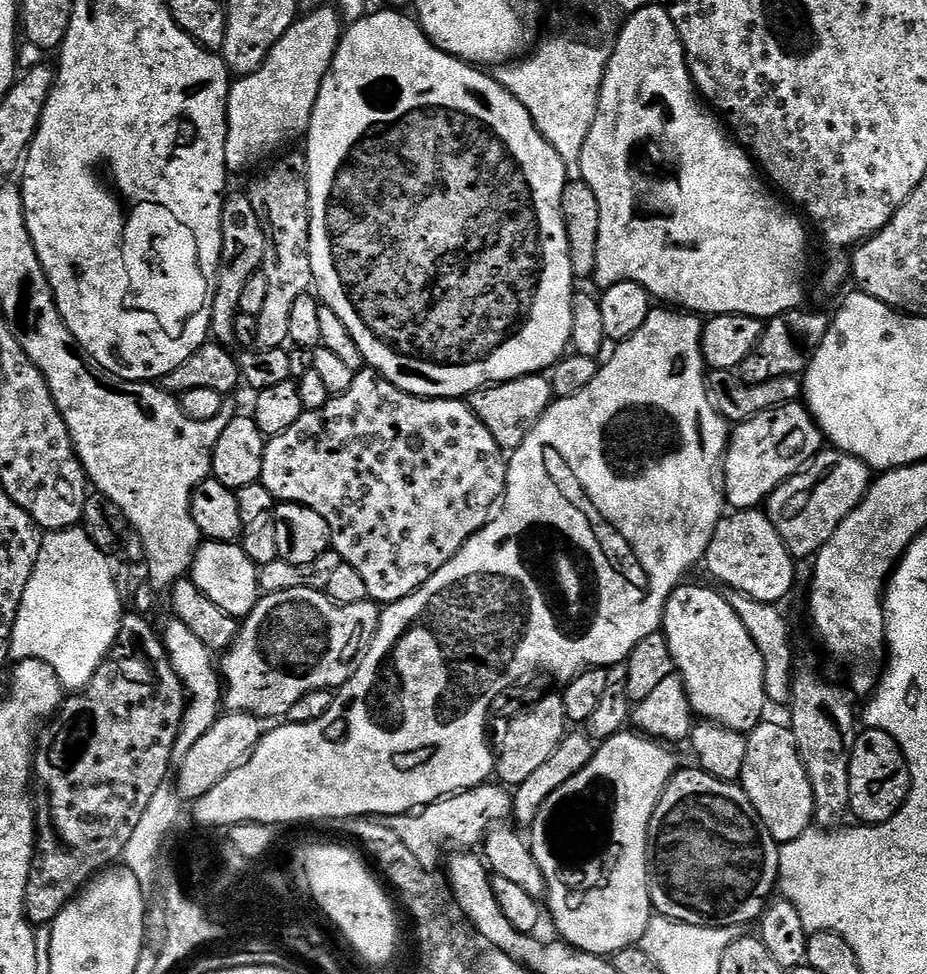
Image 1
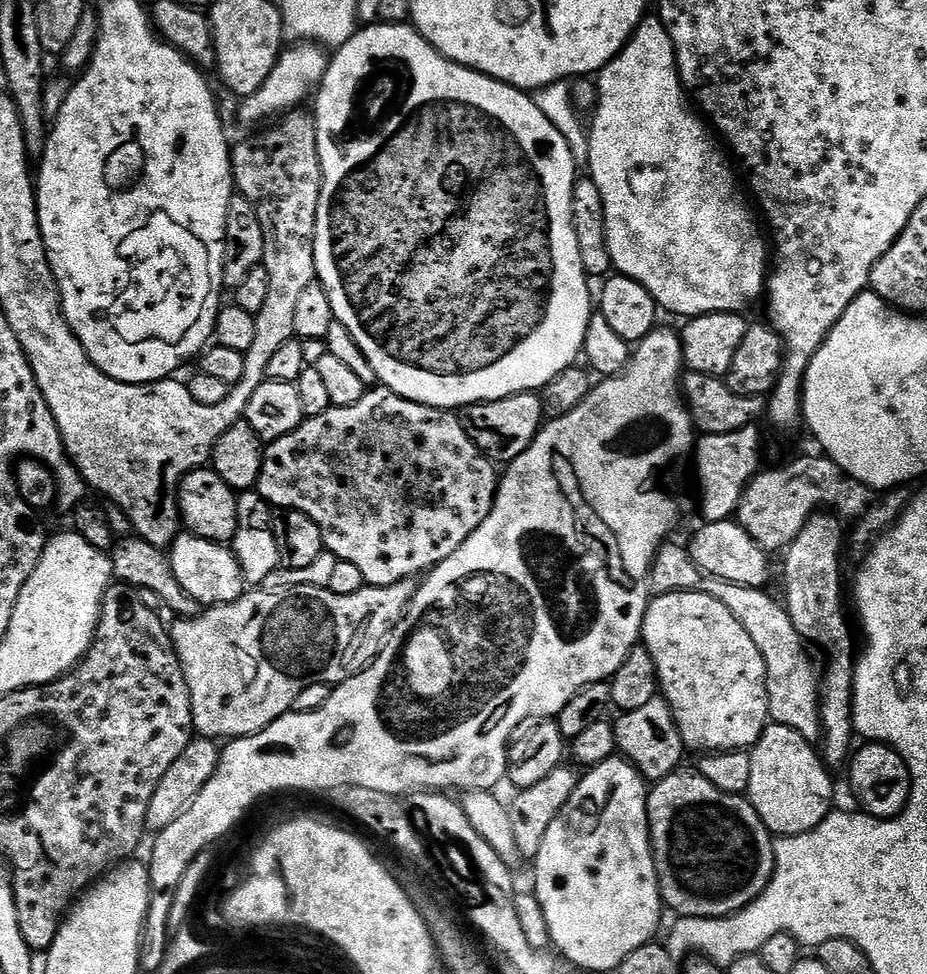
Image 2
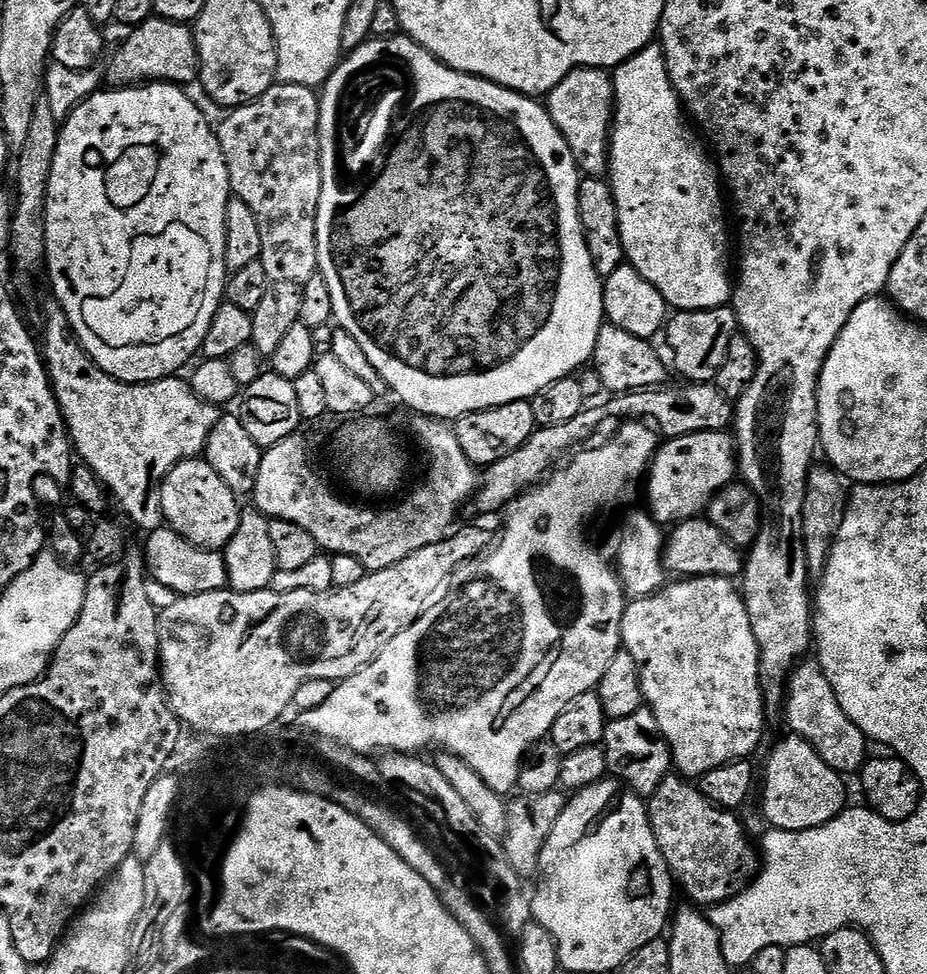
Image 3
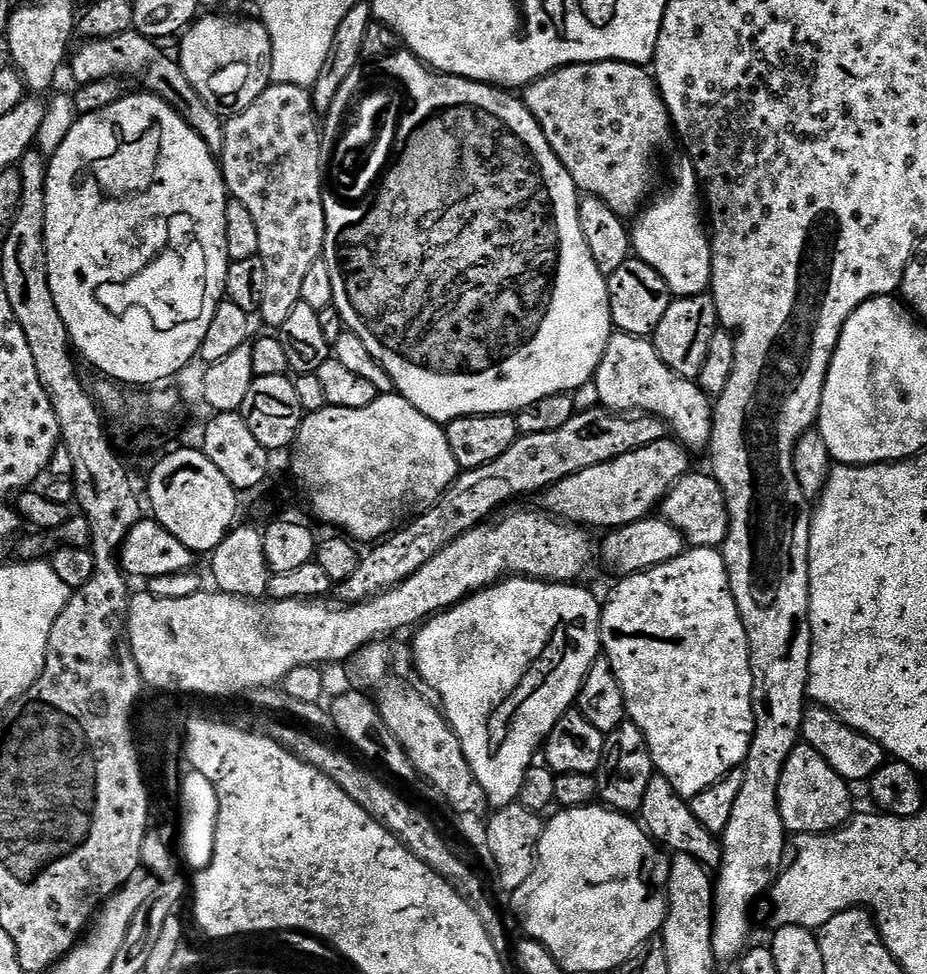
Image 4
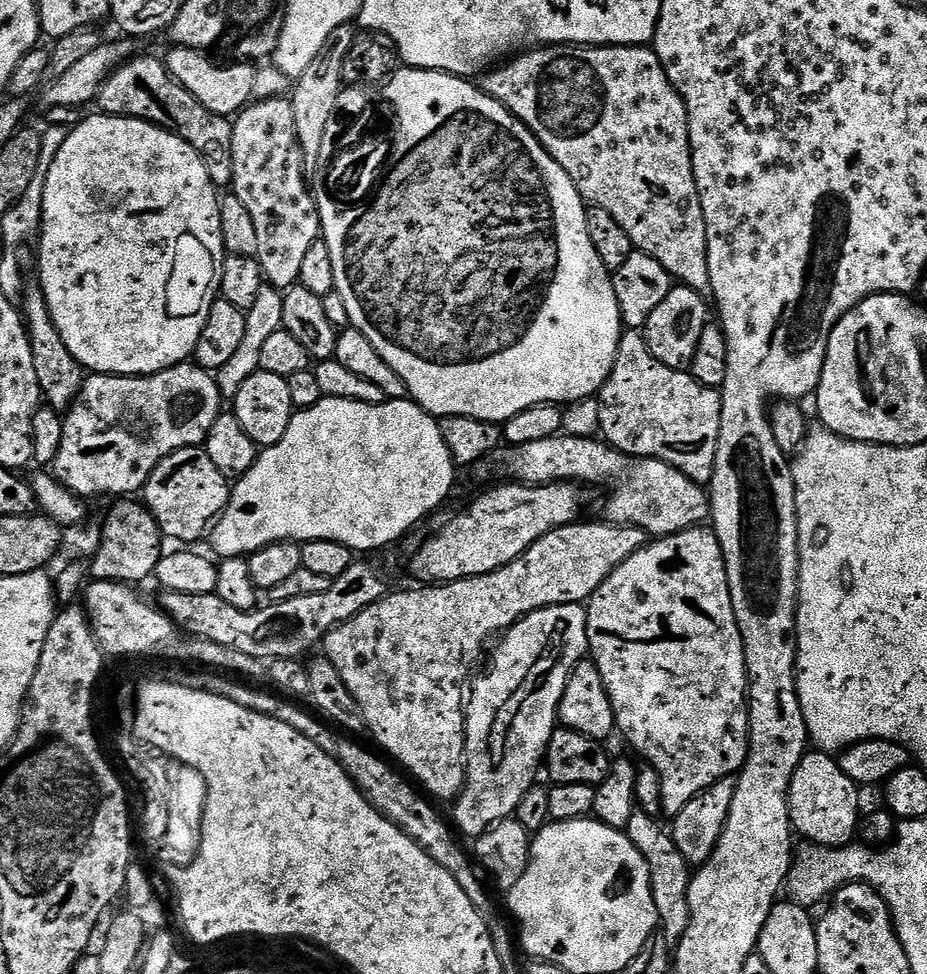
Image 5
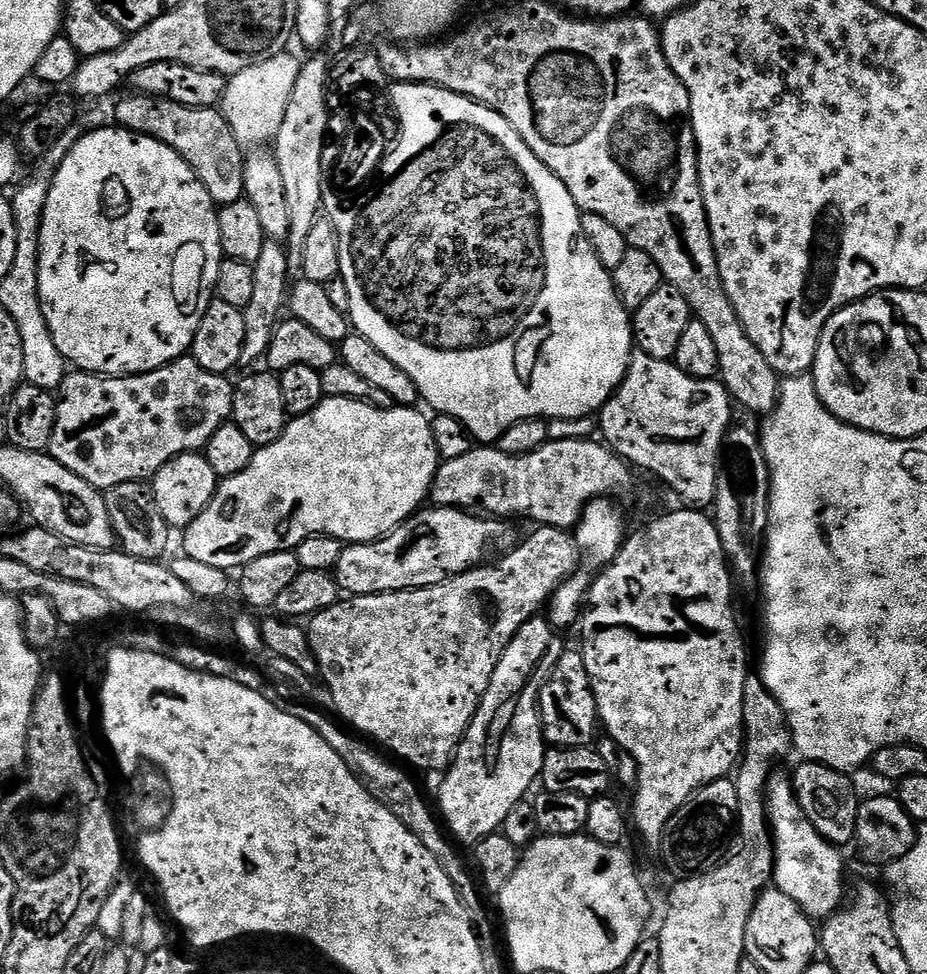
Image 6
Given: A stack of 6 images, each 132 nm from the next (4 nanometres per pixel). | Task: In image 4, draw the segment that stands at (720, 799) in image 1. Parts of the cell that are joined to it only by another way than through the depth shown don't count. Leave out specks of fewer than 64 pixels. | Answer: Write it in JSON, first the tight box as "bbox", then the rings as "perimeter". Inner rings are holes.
{"bbox":[638,775,721,870],"perimeter":[[[653,775],[650,786],[646,786],[646,798],[642,798],[638,816],[644,831],[661,849],[669,848],[672,854],[688,854],[709,870],[719,869],[721,841],[710,830],[706,830],[698,818],[694,818],[691,803],[680,797],[664,776]]]}

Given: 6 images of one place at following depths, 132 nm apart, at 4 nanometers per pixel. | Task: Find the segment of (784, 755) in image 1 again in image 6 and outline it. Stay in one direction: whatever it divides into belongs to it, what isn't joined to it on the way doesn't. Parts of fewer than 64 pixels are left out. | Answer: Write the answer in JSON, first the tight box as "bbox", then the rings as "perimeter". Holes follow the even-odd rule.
{"bbox":[790,760,862,846],"perimeter":[[[804,760],[796,768],[796,773],[791,773],[790,779],[798,802],[810,818],[814,830],[822,834],[829,842],[837,846],[852,844],[856,838],[856,823],[858,822],[858,810],[862,803],[862,796],[856,793],[852,785],[853,777],[846,772],[839,772],[830,766],[822,766],[813,760]]]}

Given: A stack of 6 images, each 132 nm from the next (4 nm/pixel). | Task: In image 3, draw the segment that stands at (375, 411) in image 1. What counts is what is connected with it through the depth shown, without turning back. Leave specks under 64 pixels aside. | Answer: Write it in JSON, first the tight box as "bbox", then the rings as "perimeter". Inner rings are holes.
{"bbox":[251,415,478,573],"perimeter":[[[417,415],[412,424],[412,432],[428,459],[428,477],[405,498],[401,504],[393,508],[384,508],[379,512],[376,508],[363,508],[360,504],[351,504],[343,500],[330,485],[324,481],[322,473],[316,469],[316,460],[312,457],[312,448],[300,434],[282,438],[273,448],[267,449],[262,458],[262,466],[258,470],[258,482],[254,486],[251,499],[254,506],[263,514],[274,520],[294,522],[294,526],[302,526],[310,538],[314,538],[317,549],[332,556],[350,554],[350,558],[358,558],[362,562],[365,573],[386,570],[402,558],[410,558],[418,550],[426,546],[434,546],[434,542],[447,540],[450,533],[457,527],[456,515],[464,508],[464,503],[471,501],[478,487],[477,465],[470,463],[466,454],[462,454],[462,446],[458,446],[455,431],[445,421],[431,416]]]}

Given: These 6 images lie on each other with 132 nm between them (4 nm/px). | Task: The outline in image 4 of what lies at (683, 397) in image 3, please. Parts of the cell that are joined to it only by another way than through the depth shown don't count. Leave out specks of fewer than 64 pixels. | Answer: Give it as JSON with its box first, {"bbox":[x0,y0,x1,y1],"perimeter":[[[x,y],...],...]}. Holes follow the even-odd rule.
{"bbox":[334,406,669,606],"perimeter":[[[603,406],[577,412],[570,422],[566,422],[566,426],[550,430],[550,434],[517,435],[514,446],[510,446],[502,458],[494,458],[494,462],[486,462],[486,466],[461,471],[428,511],[409,519],[387,538],[369,547],[372,549],[361,555],[358,570],[335,585],[334,596],[340,599],[337,601],[341,605],[347,606],[389,592],[394,586],[406,582],[406,578],[418,574],[418,570],[422,570],[434,554],[450,546],[450,542],[485,523],[495,508],[503,509],[508,506],[503,504],[519,496],[528,496],[531,492],[543,493],[544,489],[557,484],[562,478],[578,474],[578,470],[610,462],[642,446],[667,440],[669,436],[668,422],[662,418],[647,414],[613,414]]]}

